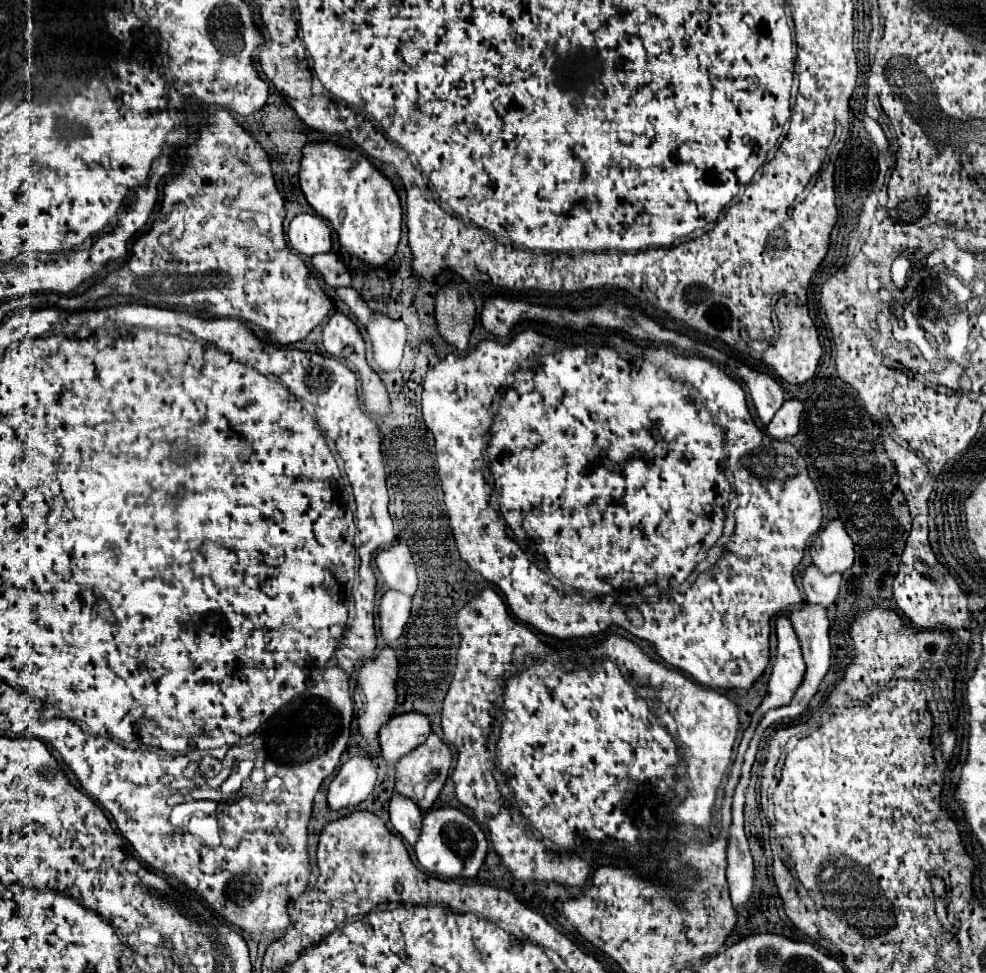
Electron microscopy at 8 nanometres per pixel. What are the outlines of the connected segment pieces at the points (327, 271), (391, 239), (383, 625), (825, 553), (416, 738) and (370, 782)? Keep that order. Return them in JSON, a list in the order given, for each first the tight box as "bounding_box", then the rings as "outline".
[{"bounding_box":[311,252,351,288],"outline":[[[333,252],[313,256],[311,264],[313,264],[313,270],[325,280],[325,284],[329,288],[347,288],[347,286],[351,286],[349,270],[345,268],[345,264]]]},{"bounding_box":[299,142,401,268],"outline":[[[333,142],[307,144],[299,182],[309,206],[335,228],[345,252],[373,268],[383,268],[393,258],[401,238],[401,202],[391,182],[365,156]]]},{"bounding_box":[379,590,411,642],"outline":[[[387,590],[383,594],[379,604],[379,628],[381,638],[385,642],[395,642],[403,634],[403,628],[409,620],[409,612],[411,612],[409,596],[395,590]]]},{"bounding_box":[811,520,853,574],"outline":[[[839,520],[829,522],[811,542],[811,558],[821,574],[845,574],[853,566],[853,542]]]},{"bounding_box":[379,712,431,766],"outline":[[[407,712],[393,716],[387,726],[383,726],[383,730],[379,732],[381,758],[389,766],[395,766],[403,756],[421,746],[429,734],[431,726],[423,714]]]},{"bounding_box":[327,756,377,810],"outline":[[[353,756],[349,762],[341,766],[339,774],[329,784],[327,792],[329,808],[341,810],[361,804],[373,792],[375,778],[377,772],[369,756]]]}]

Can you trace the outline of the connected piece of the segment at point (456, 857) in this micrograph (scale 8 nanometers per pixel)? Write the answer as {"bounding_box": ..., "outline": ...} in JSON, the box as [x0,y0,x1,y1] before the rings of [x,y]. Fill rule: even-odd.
{"bounding_box":[415,808,487,878],"outline":[[[435,808],[425,814],[421,838],[415,844],[415,856],[425,872],[437,878],[475,878],[487,854],[487,838],[471,816],[457,808]]]}

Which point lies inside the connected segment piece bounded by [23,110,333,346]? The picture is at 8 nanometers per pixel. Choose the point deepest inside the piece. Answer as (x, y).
(223, 254)

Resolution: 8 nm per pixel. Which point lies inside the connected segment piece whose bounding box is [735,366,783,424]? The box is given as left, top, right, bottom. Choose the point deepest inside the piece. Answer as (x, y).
(767, 397)

